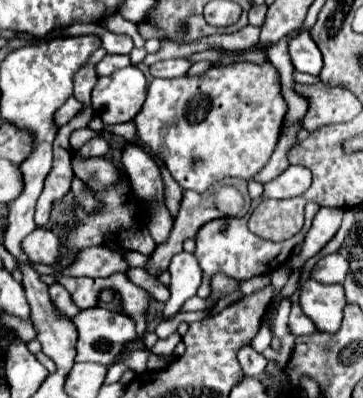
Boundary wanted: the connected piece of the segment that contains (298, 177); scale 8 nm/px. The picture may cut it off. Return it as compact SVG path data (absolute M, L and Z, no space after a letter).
M290 166L278 178L270 180L264 186L262 198L292 198L292 196L300 196L302 192L306 192L310 188L310 182L312 182L312 174L310 174L308 168Z

